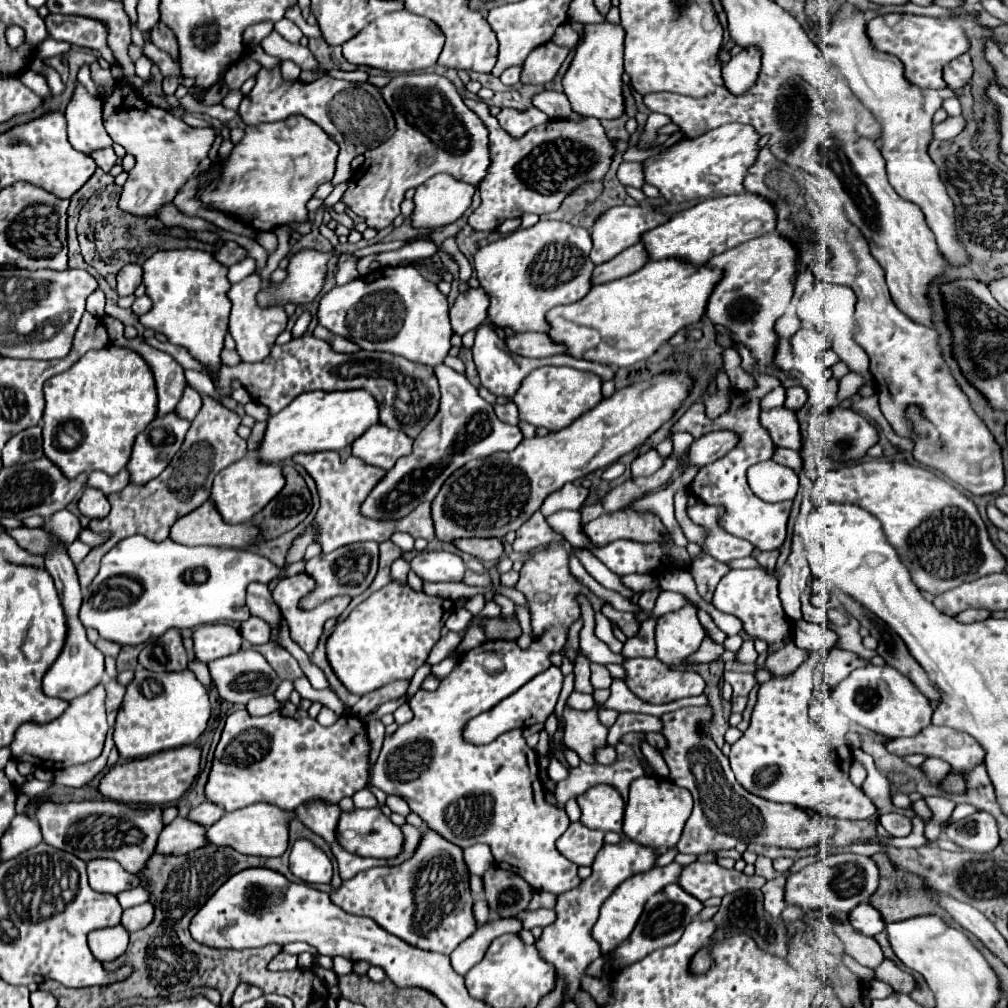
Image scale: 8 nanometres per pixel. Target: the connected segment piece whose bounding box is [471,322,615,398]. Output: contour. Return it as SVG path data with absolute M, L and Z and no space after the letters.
M483 322L477 332L475 332L475 344L473 344L473 360L475 360L475 366L477 366L477 372L479 372L479 378L481 378L481 384L491 390L495 396L515 396L515 392L519 390L523 378L535 370L535 368L541 368L541 366L573 366L573 368L579 368L579 370L591 370L591 372L597 372L597 376L601 376L603 380L613 380L615 378L615 370L609 368L609 366L603 366L603 364L589 364L587 360L577 360L577 358L571 358L567 354L563 356L553 356L553 358L521 358L513 352L509 352L509 348L505 346L505 342L497 336L497 332L487 324Z

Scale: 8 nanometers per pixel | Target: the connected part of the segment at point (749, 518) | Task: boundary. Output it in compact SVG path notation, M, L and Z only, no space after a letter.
M749 356L749 360L745 362L743 360L743 366L749 374L755 376L757 380L757 388L755 390L749 390L749 392L739 392L739 390L733 390L731 394L731 408L729 412L725 412L723 416L719 416L717 420L709 420L705 416L705 406L703 406L703 400L701 398L697 404L693 404L683 416L681 420L673 426L673 434L675 432L691 432L693 438L701 438L709 432L715 432L715 430L735 430L739 434L739 444L723 458L719 458L717 462L709 464L709 466L703 466L699 470L699 474L695 476L693 484L691 484L691 492L699 498L703 498L705 504L719 504L719 506L725 506L725 516L721 518L721 524L723 528L737 536L737 538L745 538L749 540L757 550L777 550L783 546L785 538L787 538L787 518L789 518L789 512L791 512L791 506L793 502L779 502L779 504L769 504L769 502L763 502L759 500L749 484L747 484L747 468L757 464L757 462L763 462L763 460L771 460L773 454L775 454L775 444L769 436L769 432L765 432L765 428L761 428L761 422L759 422L759 402L765 394L769 394L773 388L777 388L781 382L771 376L771 374L761 374L761 372L755 372L755 362L753 362L753 356Z

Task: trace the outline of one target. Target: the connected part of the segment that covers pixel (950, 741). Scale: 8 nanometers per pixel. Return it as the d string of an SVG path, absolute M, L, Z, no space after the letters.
M929 726L923 728L917 736L911 738L895 738L885 742L885 748L893 754L925 754L937 756L949 762L951 768L973 768L983 762L985 750L977 740L965 736L965 732L953 730L949 726Z

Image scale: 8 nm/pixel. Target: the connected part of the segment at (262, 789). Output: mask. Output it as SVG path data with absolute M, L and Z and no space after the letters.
M285 704L283 710L267 716L251 716L247 710L237 710L227 718L219 746L215 750L213 768L209 782L205 786L205 796L209 802L223 806L227 812L245 808L257 802L277 804L283 810L295 810L303 804L321 800L329 804L339 804L341 798L353 796L367 784L369 776L369 754L371 740L367 728L357 716L341 716L333 726L321 726L307 712Z

